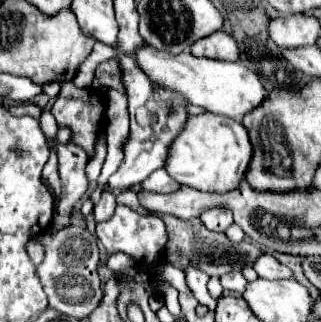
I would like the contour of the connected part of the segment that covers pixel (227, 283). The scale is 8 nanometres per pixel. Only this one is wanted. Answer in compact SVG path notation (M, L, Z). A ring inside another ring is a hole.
M228 272L228 274L220 276L220 284L222 284L224 290L242 294L244 292L244 286L246 286L246 280L244 280L244 276L240 272Z

